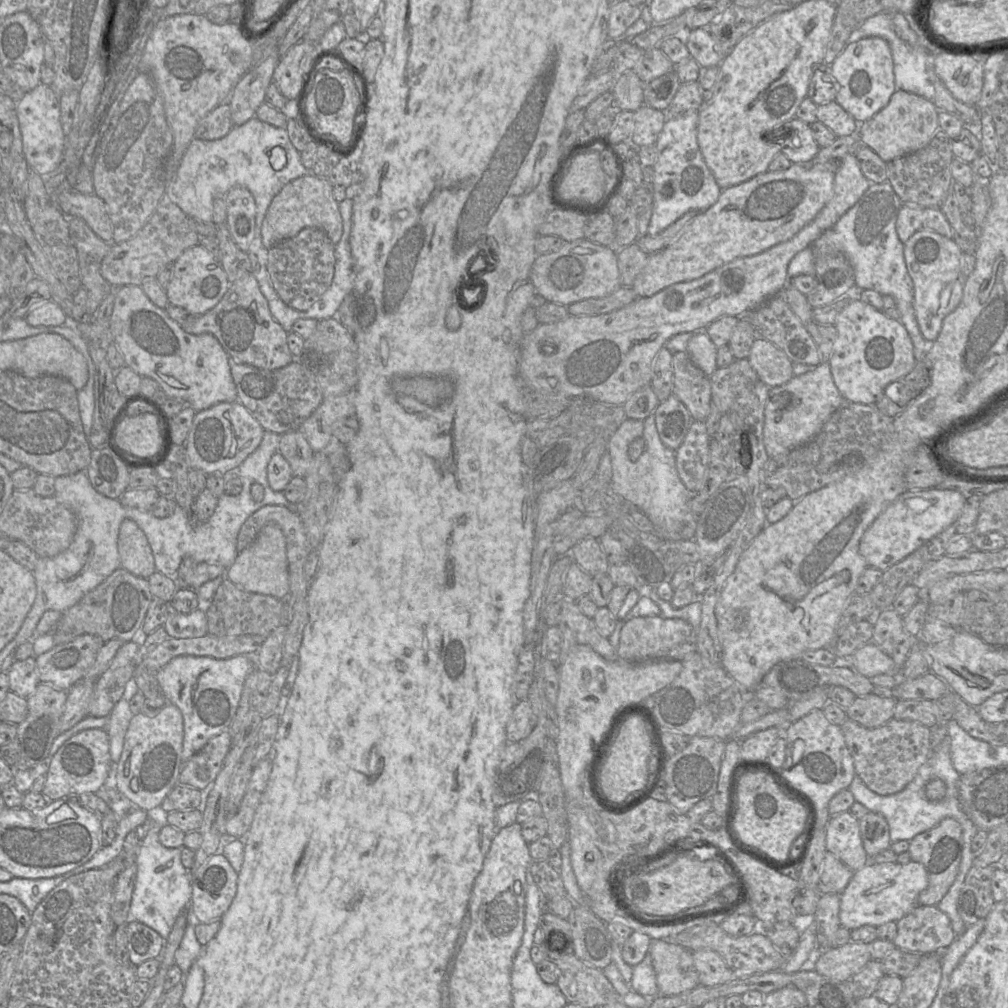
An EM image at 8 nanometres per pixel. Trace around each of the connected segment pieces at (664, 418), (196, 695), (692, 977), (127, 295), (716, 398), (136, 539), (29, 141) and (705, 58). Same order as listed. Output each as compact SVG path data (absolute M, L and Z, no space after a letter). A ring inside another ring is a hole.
M671 394L668 399L660 402L654 415L662 443L674 451L677 450L694 421L687 407Z
M182 655L173 658L155 672L168 703L174 704L183 717L183 765L212 737L228 731L239 705L244 682L253 669L253 656L237 655L215 659Z
M651 939L648 953L652 959L659 995L678 995L699 985L692 951L663 939Z
M125 285L115 289L114 307L110 321L110 330L115 342L123 354L126 366L140 376L154 379L169 398L182 398L196 412L210 408L220 402L238 400L237 390L231 375L229 355L218 339L210 334L190 334L171 319L165 309L151 302L140 286Z
M748 358L735 359L728 366L717 368L709 378L712 405L723 414L729 411L742 390L751 389L759 381Z
M130 519L122 521L117 543L121 568L145 579L156 572L150 544L144 532L134 521Z
M40 83L33 90L24 93L16 104L16 112L22 135L23 155L30 170L41 176L50 176L63 159L66 143L60 120L59 95L50 86Z
M695 28L683 36L690 57L703 69L720 65L725 56L716 51L715 41L707 28Z

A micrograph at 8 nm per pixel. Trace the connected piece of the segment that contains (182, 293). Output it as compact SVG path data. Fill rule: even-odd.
M200 244L186 249L174 262L166 294L170 305L190 313L202 315L213 309L229 288L229 281L221 263Z

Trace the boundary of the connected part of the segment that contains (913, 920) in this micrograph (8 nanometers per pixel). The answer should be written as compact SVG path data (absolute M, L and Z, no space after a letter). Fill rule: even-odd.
M917 905L897 922L894 945L902 950L926 954L945 950L957 937L949 917L936 905Z

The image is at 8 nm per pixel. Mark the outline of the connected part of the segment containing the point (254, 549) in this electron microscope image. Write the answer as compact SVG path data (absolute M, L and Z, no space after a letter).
M274 522L266 524L254 541L238 553L233 564L228 567L225 577L244 591L286 599L289 596L286 539L278 524Z

